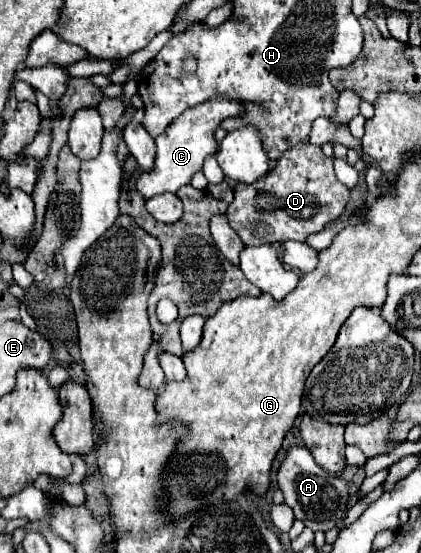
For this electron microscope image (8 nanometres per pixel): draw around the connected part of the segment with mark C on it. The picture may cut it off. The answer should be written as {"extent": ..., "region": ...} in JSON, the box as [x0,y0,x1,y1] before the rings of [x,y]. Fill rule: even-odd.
{"extent":[136,98,238,198],"region":[[[214,98],[214,102],[206,102],[206,106],[196,106],[194,110],[186,110],[186,114],[180,114],[164,134],[156,138],[156,160],[152,170],[142,170],[136,178],[136,190],[144,198],[152,198],[156,194],[164,192],[178,192],[182,186],[190,184],[192,176],[202,168],[202,162],[208,154],[218,150],[218,144],[214,140],[214,130],[218,128],[218,122],[222,118],[238,114],[238,102],[226,102],[226,98]]]}

